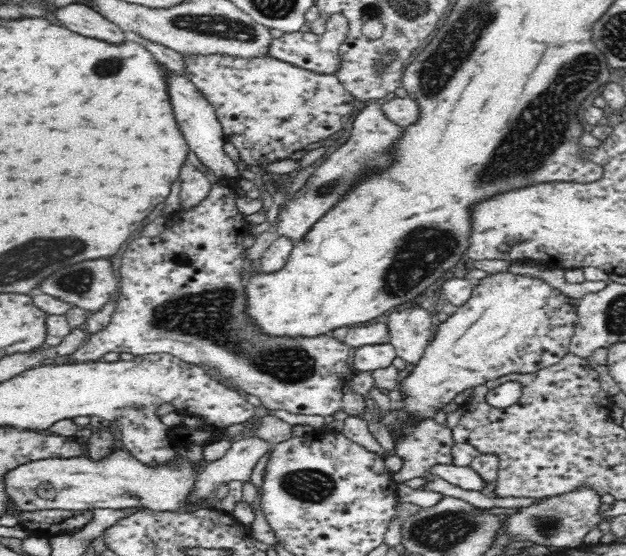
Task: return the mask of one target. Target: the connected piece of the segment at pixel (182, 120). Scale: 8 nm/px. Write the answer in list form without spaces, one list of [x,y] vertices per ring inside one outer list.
[[[156,61],[156,65],[164,71],[164,76],[168,76],[166,80],[168,80],[170,102],[172,102],[176,120],[180,124],[180,130],[190,144],[190,150],[194,150],[194,154],[196,154],[200,163],[211,169],[217,177],[239,177],[241,170],[236,167],[236,163],[230,159],[229,154],[223,149],[227,140],[221,128],[221,123],[215,114],[215,109],[206,101],[206,97],[200,93],[198,87],[186,75],[176,74],[161,62]]]

